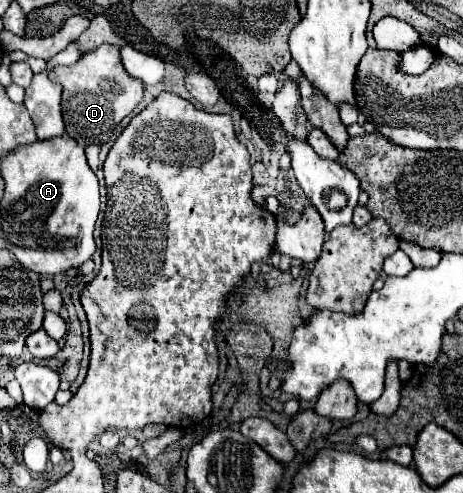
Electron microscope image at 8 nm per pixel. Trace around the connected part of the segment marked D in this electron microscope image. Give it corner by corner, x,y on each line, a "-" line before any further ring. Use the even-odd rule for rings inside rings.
101,45
85,53
75,65
55,67
49,73
49,79
63,87
63,121
69,127
73,125
73,139
81,147
91,143
103,145
109,141
121,119
127,117
143,97
143,83
139,79
131,79
131,75
123,69
117,45

